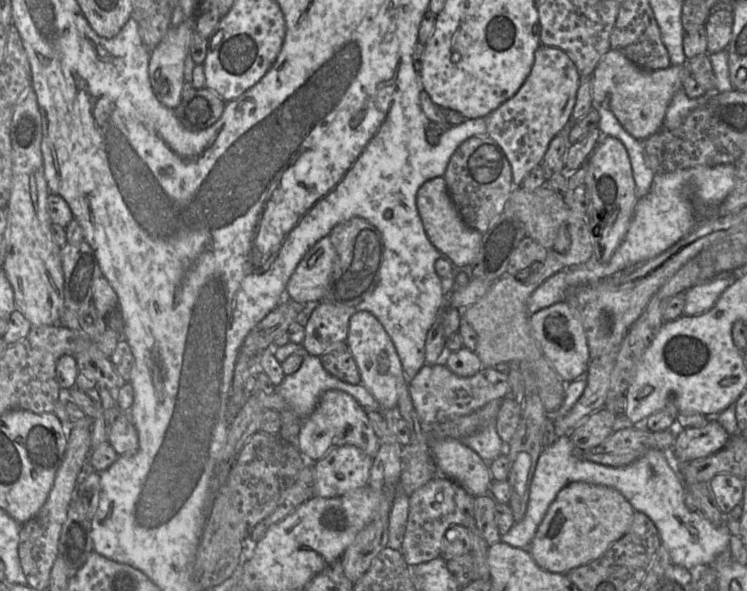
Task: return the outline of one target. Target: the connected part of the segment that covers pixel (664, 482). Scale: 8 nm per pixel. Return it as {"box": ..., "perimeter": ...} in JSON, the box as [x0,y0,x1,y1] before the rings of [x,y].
{"box":[500,435,731,570],"perimeter":[[[563,435],[563,436],[558,437],[551,446],[548,446],[543,449],[543,451],[541,452],[541,454],[538,458],[536,468],[535,468],[535,471],[534,471],[534,474],[533,474],[533,477],[531,480],[527,508],[526,508],[524,517],[522,518],[521,521],[515,523],[507,533],[501,535],[500,542],[506,543],[514,548],[528,549],[533,537],[535,536],[538,526],[542,522],[550,504],[555,500],[559,491],[562,488],[564,488],[566,485],[568,485],[572,482],[586,482],[589,484],[606,486],[606,487],[610,487],[610,488],[617,490],[629,502],[629,504],[633,507],[633,509],[635,511],[642,512],[646,516],[648,516],[650,518],[650,520],[653,522],[653,524],[655,525],[655,527],[660,535],[662,545],[664,545],[666,547],[666,549],[668,550],[672,564],[682,566],[688,570],[698,569],[698,568],[701,568],[704,566],[711,565],[719,555],[728,551],[731,534],[727,530],[726,526],[724,525],[721,527],[715,527],[712,523],[710,523],[707,519],[705,519],[698,511],[691,512],[685,506],[684,498],[685,498],[685,493],[687,491],[686,485],[684,484],[684,481],[683,481],[682,477],[680,476],[679,471],[674,464],[674,460],[671,457],[670,451],[662,451],[662,450],[654,450],[654,449],[649,450],[645,455],[643,455],[642,457],[640,457],[639,459],[637,459],[636,461],[631,463],[630,465],[627,465],[624,467],[617,467],[617,468],[604,466],[602,464],[583,460],[578,456],[578,451],[584,451],[584,450],[577,450],[574,446],[573,442],[571,441],[569,435]]]}

